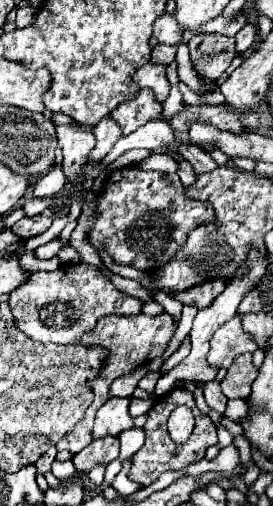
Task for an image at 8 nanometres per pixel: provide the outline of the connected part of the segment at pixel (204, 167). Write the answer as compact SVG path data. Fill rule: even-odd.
M188 147L186 153L184 153L184 159L192 163L196 173L206 173L206 171L216 169L216 163L212 161L212 157L208 157L208 153L204 153L198 147Z

